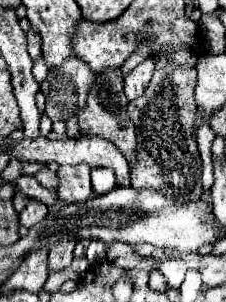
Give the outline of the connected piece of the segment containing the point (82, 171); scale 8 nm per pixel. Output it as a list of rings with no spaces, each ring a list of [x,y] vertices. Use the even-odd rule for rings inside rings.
[[[85,164],[77,166],[59,166],[57,194],[63,202],[85,202],[91,196],[91,168]]]

